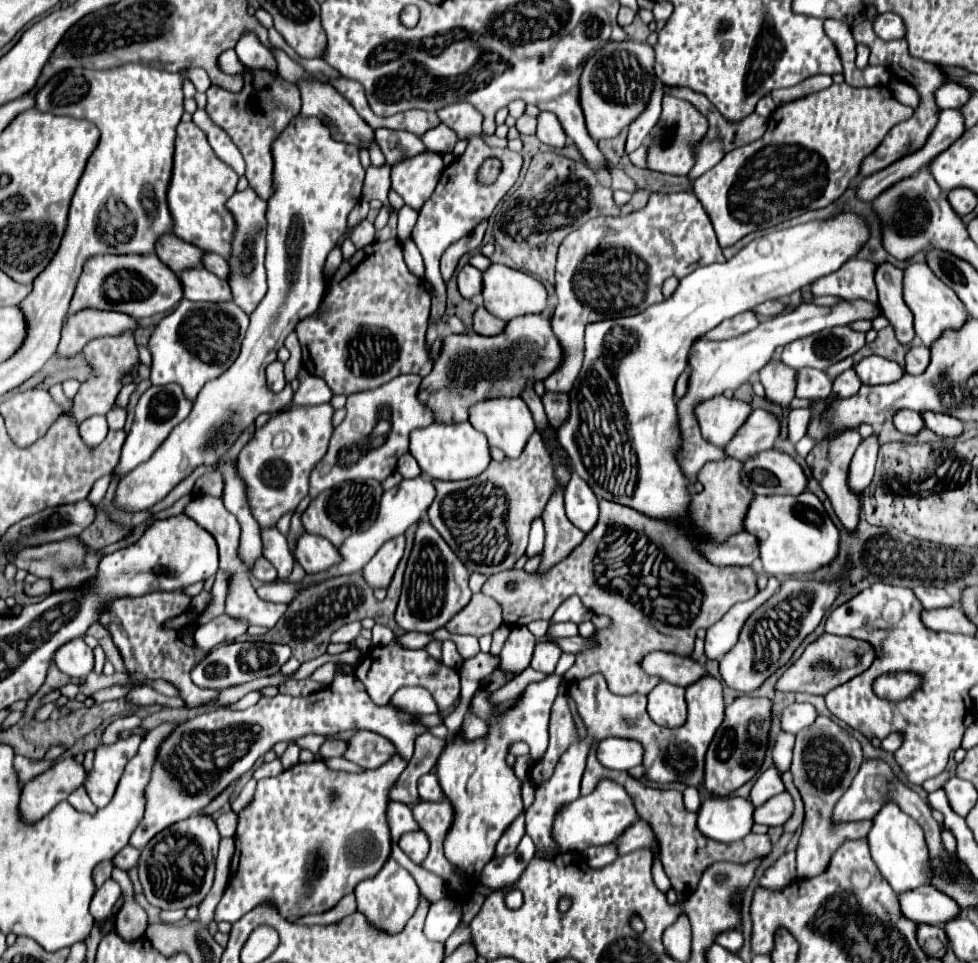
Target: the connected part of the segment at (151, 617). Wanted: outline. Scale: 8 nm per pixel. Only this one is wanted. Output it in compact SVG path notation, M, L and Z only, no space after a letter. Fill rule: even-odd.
M159 591L159 593L145 593L139 597L121 597L121 599L113 599L99 613L99 623L113 637L113 643L125 661L125 671L131 683L163 679L171 683L175 689L179 689L179 697L183 699L185 707L193 709L215 701L217 691L205 691L193 685L189 673L197 663L195 649L187 647L183 641L177 639L173 629L165 627L169 619L175 619L177 615L185 613L189 605L191 605L191 595L187 595L185 591L169 591L169 593Z

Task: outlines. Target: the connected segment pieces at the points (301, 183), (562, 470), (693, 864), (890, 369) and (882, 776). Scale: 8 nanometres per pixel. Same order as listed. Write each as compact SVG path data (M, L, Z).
M295 117L287 129L275 139L273 143L273 161L275 161L275 195L271 197L269 209L267 209L267 283L269 291L259 303L259 307L251 313L251 323L247 329L247 335L241 345L241 353L235 359L235 363L217 379L209 381L197 395L193 411L187 419L183 419L171 435L163 441L163 445L147 459L145 463L137 465L133 471L129 471L117 489L115 503L127 511L141 511L149 509L155 503L159 503L173 487L177 487L185 477L193 473L193 469L201 465L215 465L219 459L223 459L233 443L241 437L241 433L261 415L261 413L277 413L289 399L293 398L291 385L285 386L283 391L274 393L265 387L265 367L277 359L279 347L285 343L285 337L295 329L295 325L313 315L317 307L323 301L325 293L325 279L323 279L323 267L329 251L337 245L337 239L343 237L347 227L347 215L361 199L361 187L365 179L365 169L359 161L359 149L333 141L329 135L329 129L323 125L321 119L303 119Z
M555 461L555 473L559 475L559 495L551 497L551 503L547 503L547 511L543 513L543 523L545 523L545 549L541 555L541 563L537 573L545 575L555 563L563 561L581 541L583 533L567 519L565 507L563 507L563 487L567 483L569 469Z
M591 747L589 759L587 759L587 769L583 775L583 783L581 783L581 795L589 795L593 791L593 787L601 781L601 779L611 779L617 785L621 785L629 797L635 803L637 815L641 819L645 819L647 823L651 823L655 837L659 841L659 849L661 849L661 863L663 869L667 873L667 877L671 879L673 887L677 889L677 877L681 879L683 889L687 891L687 885L693 885L693 879L699 879L701 873L717 863L717 861L733 861L733 863L749 863L753 859L761 859L763 855L767 855L771 851L771 839L769 835L755 835L749 833L745 835L741 841L735 843L719 843L713 839L707 839L705 835L699 833L699 829L693 825L693 817L697 817L695 813L687 811L683 805L683 797L679 791L661 791L661 789L649 789L645 787L641 781L629 777L625 771L607 771L601 767L601 763L595 759L595 747Z
M867 357L859 361L853 369L859 375L861 383L865 385L893 383L893 381L899 381L905 373L897 363L891 363L889 359L879 359L879 357Z
M863 761L859 773L855 775L851 787L845 791L845 795L839 799L839 803L833 809L831 815L831 823L849 823L849 821L863 821L863 819L873 819L879 811L879 807L883 807L883 803L887 799L893 799L895 803L899 803L899 807L909 813L925 831L925 839L929 843L929 855L935 857L943 857L943 847L941 847L941 831L939 831L939 823L931 817L931 807L909 787L905 787L901 781L897 781L897 777L893 775L891 767L883 761Z

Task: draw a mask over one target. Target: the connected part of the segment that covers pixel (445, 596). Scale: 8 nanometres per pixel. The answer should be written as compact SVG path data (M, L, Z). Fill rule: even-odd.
M421 521L415 533L415 545L407 563L401 601L395 613L395 621L403 631L423 631L433 633L445 627L471 599L467 587L469 573L457 555L449 549L443 537L431 527L429 521Z

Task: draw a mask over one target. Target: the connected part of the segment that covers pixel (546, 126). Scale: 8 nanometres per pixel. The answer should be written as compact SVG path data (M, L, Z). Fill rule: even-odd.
M543 111L537 121L539 121L539 125L537 125L537 137L545 145L555 147L555 149L563 149L567 145L567 135L565 135L559 119L553 113Z

